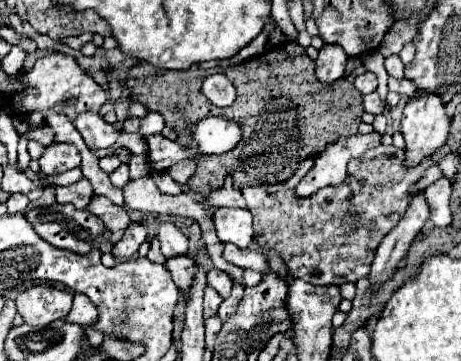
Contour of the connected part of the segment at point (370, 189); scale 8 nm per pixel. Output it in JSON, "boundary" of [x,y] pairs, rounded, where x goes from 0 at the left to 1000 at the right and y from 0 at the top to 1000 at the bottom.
{"boundary":[[[816,404],[811,416],[785,427],[781,438],[759,443],[755,454],[755,488],[742,504],[742,515],[725,521],[698,521],[681,543],[651,548],[638,526],[620,521],[616,510],[586,510],[586,515],[547,515],[529,521],[525,537],[534,560],[542,565],[542,587],[551,598],[551,665],[573,693],[607,698],[629,759],[638,770],[655,770],[659,781],[677,792],[711,792],[711,787],[751,787],[751,781],[777,781],[781,770],[794,770],[803,753],[803,731],[811,720],[816,687],[829,670],[829,659],[863,620],[863,609],[876,598],[889,543],[885,526],[898,515],[933,465],[941,443],[920,443],[907,465],[881,465],[876,460],[876,416],[855,404]]]}

